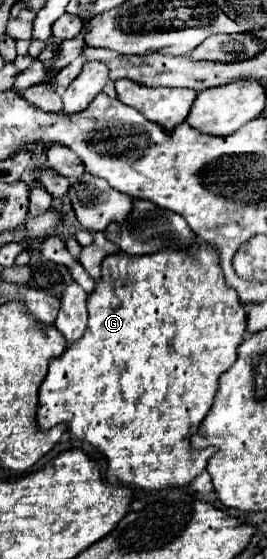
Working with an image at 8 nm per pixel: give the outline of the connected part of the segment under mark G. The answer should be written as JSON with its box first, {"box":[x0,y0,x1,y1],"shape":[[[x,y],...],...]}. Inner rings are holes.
{"box":[37,241,247,493],"shape":[[[199,241],[197,247],[193,247],[185,253],[183,251],[179,253],[175,249],[165,249],[155,255],[128,256],[123,252],[109,255],[103,261],[101,281],[95,285],[95,291],[89,295],[87,311],[89,311],[89,323],[87,323],[85,335],[79,341],[71,343],[61,357],[51,361],[49,373],[39,387],[37,427],[45,431],[59,423],[65,423],[67,431],[73,439],[91,443],[107,459],[107,481],[109,483],[135,485],[135,487],[141,487],[145,493],[157,493],[167,487],[187,487],[199,473],[203,473],[203,469],[209,463],[209,457],[215,453],[215,449],[203,449],[203,451],[191,449],[189,437],[197,431],[197,427],[209,413],[209,409],[213,405],[213,397],[217,393],[219,375],[225,373],[233,365],[233,361],[237,357],[237,349],[243,341],[245,327],[247,327],[247,311],[239,303],[237,293],[225,285],[225,279],[223,279],[219,261],[217,261],[217,253],[213,253],[213,249],[205,241]]]}

